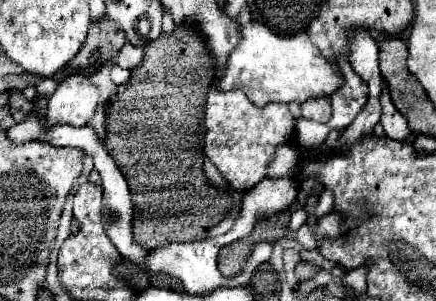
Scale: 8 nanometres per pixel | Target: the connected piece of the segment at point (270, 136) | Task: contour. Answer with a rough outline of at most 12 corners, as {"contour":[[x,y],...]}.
{"contour":[[212,87],[204,153],[232,187],[266,177],[292,139],[288,105]]}

